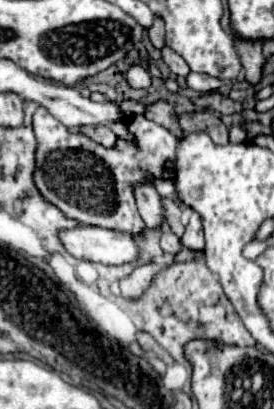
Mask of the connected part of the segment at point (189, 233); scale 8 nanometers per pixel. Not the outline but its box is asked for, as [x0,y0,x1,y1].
[183,212,205,250]

